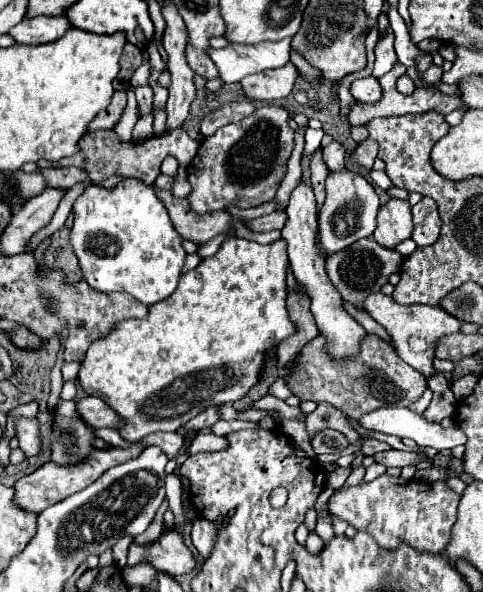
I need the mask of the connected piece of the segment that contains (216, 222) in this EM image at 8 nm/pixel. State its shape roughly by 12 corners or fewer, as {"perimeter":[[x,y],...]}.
{"perimeter":[[155,184],[175,230],[185,240],[205,244],[233,230],[227,212],[197,214],[187,198]]}

